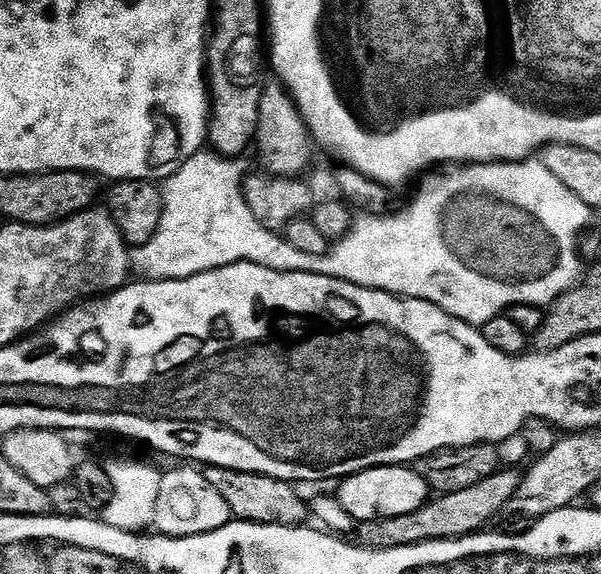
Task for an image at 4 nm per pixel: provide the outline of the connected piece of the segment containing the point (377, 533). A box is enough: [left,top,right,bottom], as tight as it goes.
[354,467,521,549]

